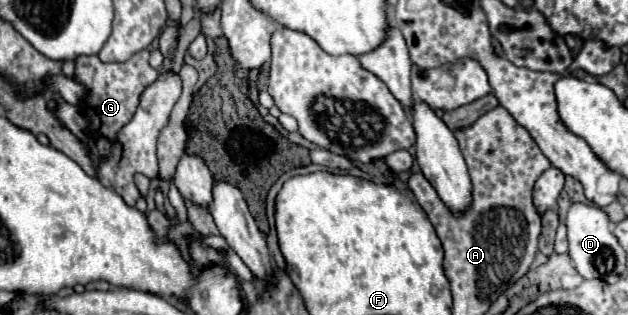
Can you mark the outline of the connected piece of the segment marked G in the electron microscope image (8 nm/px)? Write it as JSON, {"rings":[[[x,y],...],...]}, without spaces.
{"rings":[[[140,50],[126,62],[102,62],[98,56],[80,56],[76,60],[74,78],[88,88],[82,110],[90,120],[90,136],[104,136],[108,140],[116,140],[118,132],[132,120],[140,104],[140,94],[158,78],[158,72],[148,64],[148,56],[148,50]]]}

